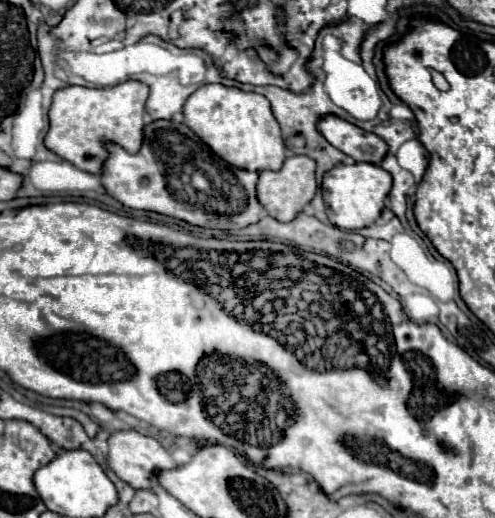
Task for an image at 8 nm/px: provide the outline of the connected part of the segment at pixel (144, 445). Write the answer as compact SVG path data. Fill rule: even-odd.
M114 431L108 439L108 467L130 487L134 489L148 489L152 491L152 485L158 485L158 475L162 469L176 469L172 455L152 437L144 437L136 431Z

